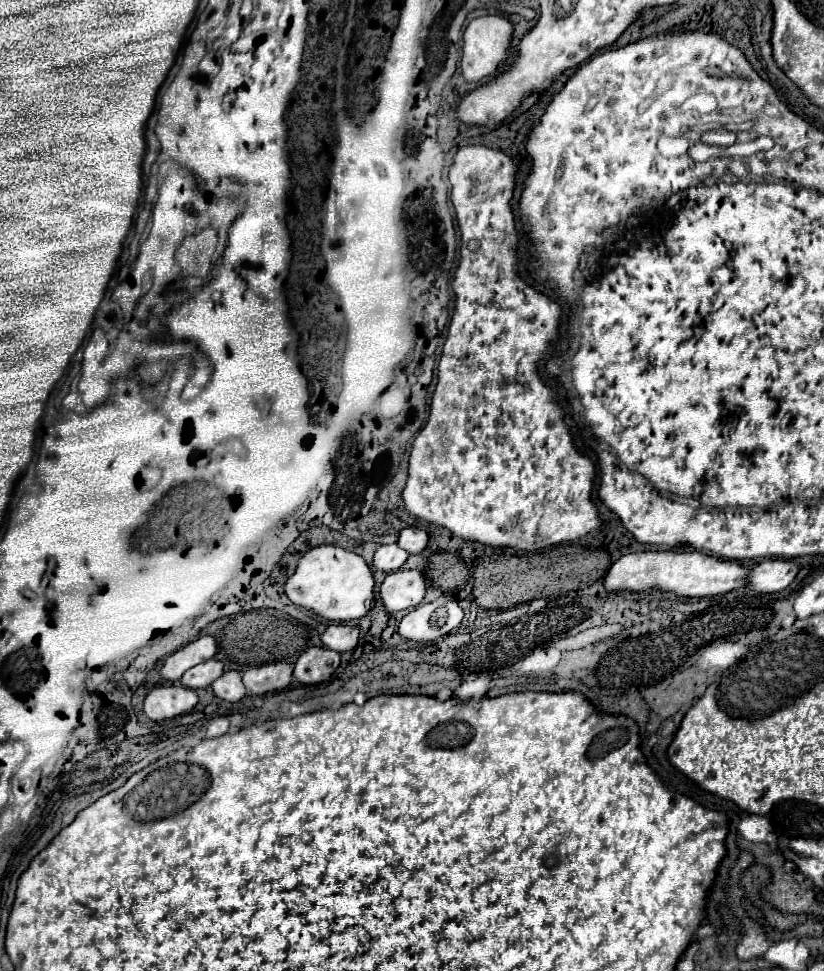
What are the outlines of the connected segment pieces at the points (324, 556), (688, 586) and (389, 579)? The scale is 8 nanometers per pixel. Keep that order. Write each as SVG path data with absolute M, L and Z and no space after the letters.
M324 544L310 548L298 562L296 570L284 582L284 594L296 606L302 606L328 622L346 622L362 618L374 600L374 578L370 566L354 552L340 546Z
M632 552L618 558L604 576L604 588L608 592L670 592L684 598L710 598L722 596L730 590L744 586L748 568L738 562L726 562L702 552Z
M398 570L384 578L380 584L380 600L386 612L412 610L424 598L428 584L418 570Z

